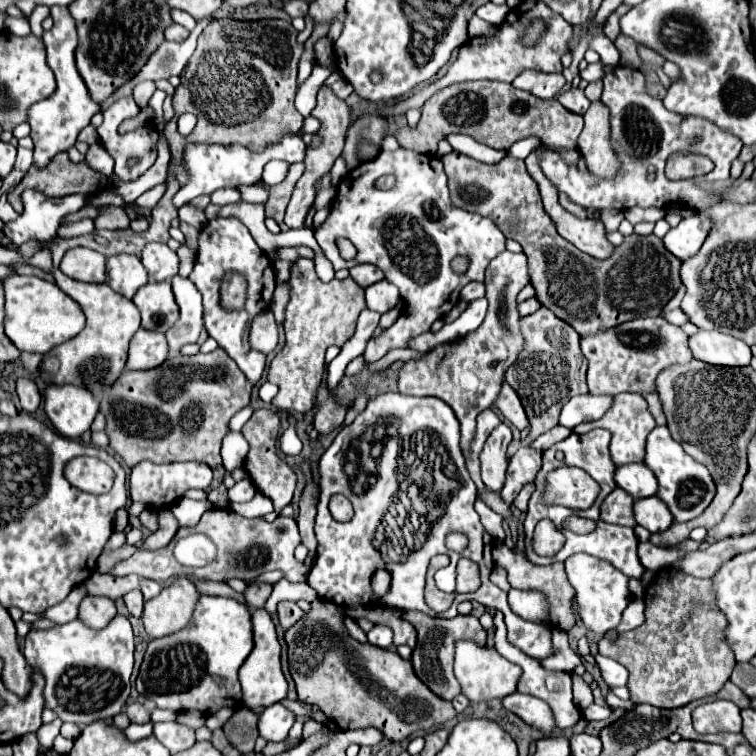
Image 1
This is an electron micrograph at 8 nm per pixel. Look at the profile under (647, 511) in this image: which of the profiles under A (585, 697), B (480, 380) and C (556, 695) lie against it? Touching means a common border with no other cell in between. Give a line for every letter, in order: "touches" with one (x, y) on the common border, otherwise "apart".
A: apart
B: apart
C: apart

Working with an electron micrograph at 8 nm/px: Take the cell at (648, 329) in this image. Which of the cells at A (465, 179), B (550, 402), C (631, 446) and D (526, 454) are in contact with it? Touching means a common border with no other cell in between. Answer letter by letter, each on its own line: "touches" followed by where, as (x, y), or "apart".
A: touches (621, 323)
B: touches (587, 363)
C: touches (627, 391)
D: apart

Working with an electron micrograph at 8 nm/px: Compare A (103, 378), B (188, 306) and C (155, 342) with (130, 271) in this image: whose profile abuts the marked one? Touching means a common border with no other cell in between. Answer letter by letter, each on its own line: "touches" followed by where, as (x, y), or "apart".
A: touches (117, 291)
B: apart
C: apart

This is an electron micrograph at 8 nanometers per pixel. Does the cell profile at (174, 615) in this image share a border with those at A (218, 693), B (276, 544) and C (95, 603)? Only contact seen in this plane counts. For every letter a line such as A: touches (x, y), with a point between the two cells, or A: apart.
A: touches (182, 628)
B: touches (185, 576)
C: apart

